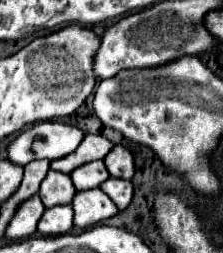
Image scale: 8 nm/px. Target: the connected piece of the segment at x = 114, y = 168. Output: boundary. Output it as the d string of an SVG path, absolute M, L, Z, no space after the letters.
M115 145L107 157L103 159L107 165L107 171L111 177L119 177L119 179L131 179L135 173L135 163L131 167L131 153L123 147L123 145Z

